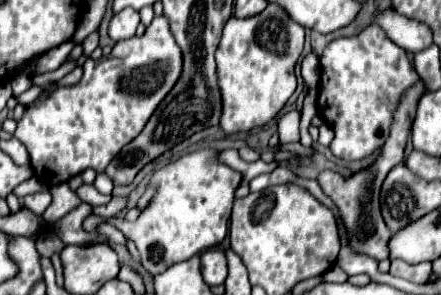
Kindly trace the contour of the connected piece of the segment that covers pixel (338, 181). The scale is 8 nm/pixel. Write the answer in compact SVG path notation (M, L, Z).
M419 80L413 88L409 88L409 92L405 96L401 96L401 104L397 104L397 112L393 112L393 128L389 130L389 140L385 140L377 160L371 166L355 172L349 178L343 178L341 174L337 174L333 170L323 170L317 176L321 190L325 192L325 196L329 196L333 200L333 204L339 210L339 216L341 216L341 222L343 222L345 234L347 234L347 246L357 254L365 254L365 256L371 256L375 260L389 258L387 242L391 238L391 232L389 232L389 228L387 228L387 224L383 222L383 216L381 216L379 190L381 190L381 184L383 184L385 176L389 174L389 170L393 166L397 166L399 162L403 162L405 144L407 144L407 138L409 138L409 126L413 122L417 102L423 94L425 94L425 82Z

